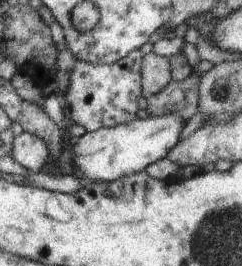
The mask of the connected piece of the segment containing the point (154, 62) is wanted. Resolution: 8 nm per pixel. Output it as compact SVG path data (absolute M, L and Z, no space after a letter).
M152 51L143 56L141 63L143 96L153 97L171 83L170 61L167 57L161 57Z

